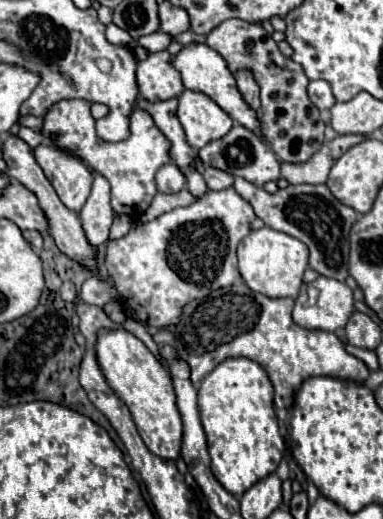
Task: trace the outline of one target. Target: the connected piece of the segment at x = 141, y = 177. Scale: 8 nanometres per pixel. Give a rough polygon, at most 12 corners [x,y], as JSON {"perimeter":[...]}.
{"perimeter":[[61,100],[43,134],[111,184],[111,206],[135,218],[171,160],[145,110],[133,132],[105,142],[87,100]]}

